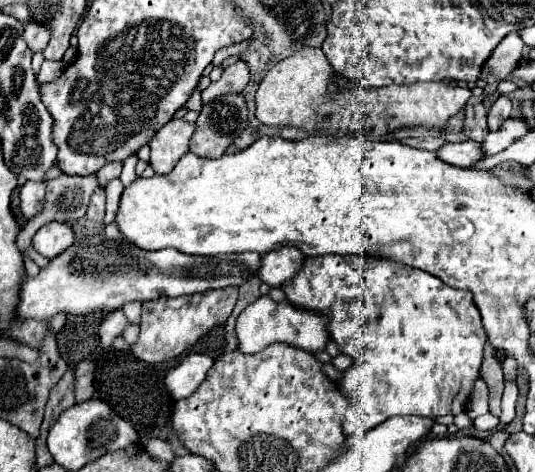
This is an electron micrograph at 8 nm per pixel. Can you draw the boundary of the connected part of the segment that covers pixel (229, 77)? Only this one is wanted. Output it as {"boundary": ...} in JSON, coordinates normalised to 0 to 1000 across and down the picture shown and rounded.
{"boundary":[[[445,125],[441,133],[419,146],[415,163],[404,176],[396,176],[385,193],[378,193],[378,214],[396,214],[400,206],[419,197],[456,193],[460,180],[464,180],[464,138],[452,125]]]}

